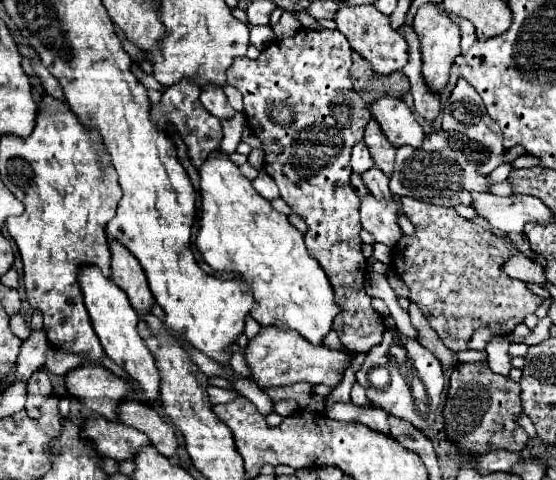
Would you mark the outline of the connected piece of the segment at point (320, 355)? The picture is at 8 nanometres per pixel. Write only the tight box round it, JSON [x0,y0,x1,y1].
[242,326,356,388]

